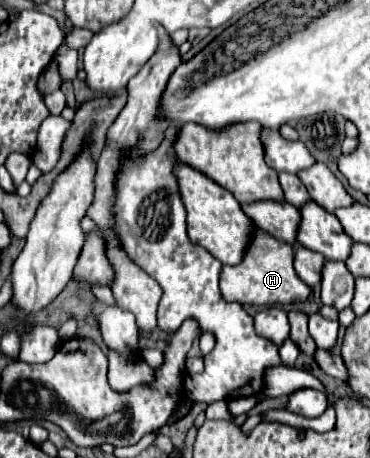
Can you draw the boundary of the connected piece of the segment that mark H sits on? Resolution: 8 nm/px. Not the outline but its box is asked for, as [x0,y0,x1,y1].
[220,226,310,304]

